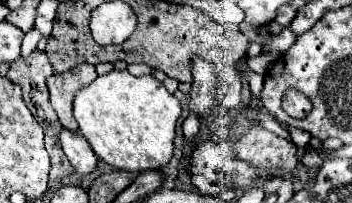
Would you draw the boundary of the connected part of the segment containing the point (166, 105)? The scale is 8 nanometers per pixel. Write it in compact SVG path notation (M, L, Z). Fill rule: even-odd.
M112 71L84 87L74 99L78 131L86 137L98 159L122 171L162 169L174 151L174 127L180 117L180 101L152 75L134 77L128 71Z

